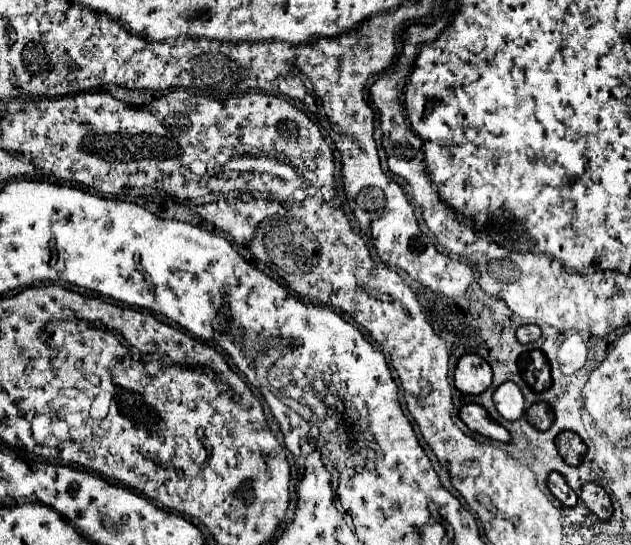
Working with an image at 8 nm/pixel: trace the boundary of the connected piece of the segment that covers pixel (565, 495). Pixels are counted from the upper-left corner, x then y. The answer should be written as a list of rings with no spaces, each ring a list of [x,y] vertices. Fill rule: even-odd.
[[[552,472],[552,474],[548,476],[548,488],[550,488],[550,492],[552,492],[564,506],[576,506],[578,496],[572,492],[572,488],[564,482],[564,478],[562,478],[560,474]]]

